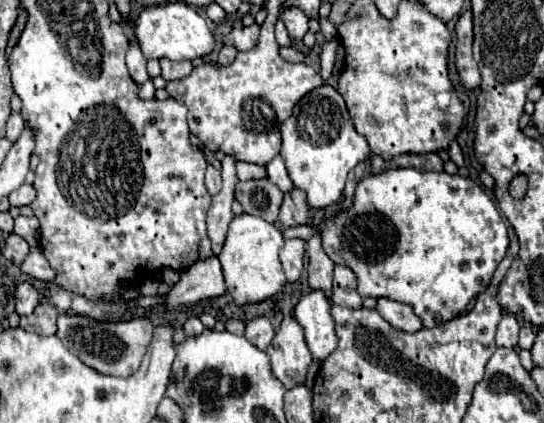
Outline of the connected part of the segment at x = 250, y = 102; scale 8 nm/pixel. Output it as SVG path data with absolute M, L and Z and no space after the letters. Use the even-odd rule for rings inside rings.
M261 29L259 41L251 51L237 53L235 61L231 65L219 65L219 63L201 63L199 67L193 69L193 73L185 79L179 81L169 81L167 83L167 93L183 103L189 113L187 113L187 123L189 129L195 137L201 139L203 147L211 151L223 151L225 155L233 157L235 161L245 161L245 163L257 163L257 165L267 165L281 149L281 133L279 127L281 123L289 117L291 109L297 105L297 101L307 95L309 91L317 89L323 85L323 79L319 73L307 65L307 63L287 63L279 55L279 45L273 37L273 29ZM259 99L263 99L277 117L267 117L259 115Z

